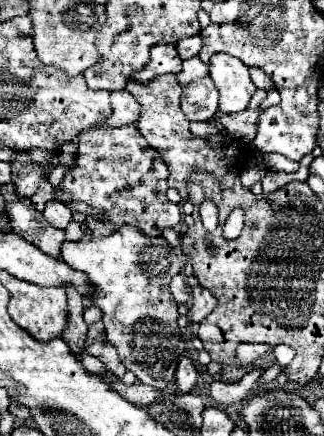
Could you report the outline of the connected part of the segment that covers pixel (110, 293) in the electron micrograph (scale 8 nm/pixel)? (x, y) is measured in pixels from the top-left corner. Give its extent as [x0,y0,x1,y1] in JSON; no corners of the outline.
[61,225,187,389]

